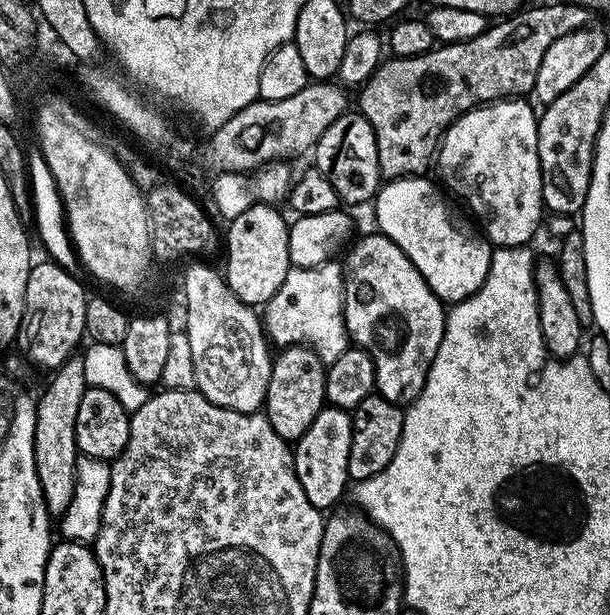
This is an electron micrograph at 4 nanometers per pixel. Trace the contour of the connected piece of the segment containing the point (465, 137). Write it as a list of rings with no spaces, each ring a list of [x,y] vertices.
[[[523,97],[497,99],[493,103],[484,103],[482,107],[467,111],[460,119],[454,119],[448,125],[437,148],[437,167],[439,163],[439,175],[444,183],[442,186],[456,200],[459,198],[467,202],[466,210],[478,220],[484,236],[495,247],[521,247],[530,244],[539,222],[545,216],[541,165],[537,153],[539,120],[537,111],[527,102]]]

